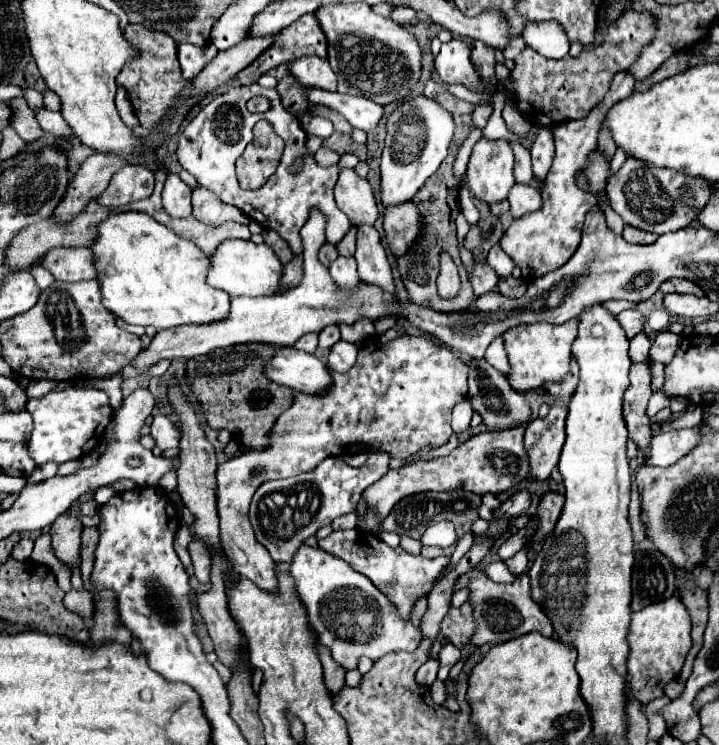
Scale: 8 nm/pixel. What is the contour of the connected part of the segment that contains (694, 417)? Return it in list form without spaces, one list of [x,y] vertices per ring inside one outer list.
[[[693,403],[686,411],[672,422],[661,424],[660,431],[667,432],[674,429],[691,428],[701,424],[703,420],[703,409]]]

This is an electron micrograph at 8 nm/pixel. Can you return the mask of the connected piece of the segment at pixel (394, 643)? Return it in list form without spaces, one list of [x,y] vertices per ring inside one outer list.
[[[301,546],[297,550],[297,554],[293,556],[289,572],[297,582],[299,598],[305,604],[305,610],[309,614],[309,624],[317,632],[319,644],[329,648],[333,660],[337,664],[341,664],[345,670],[357,668],[357,662],[361,656],[377,660],[391,652],[411,652],[421,644],[421,630],[417,626],[413,626],[411,622],[405,622],[405,618],[401,618],[397,614],[397,608],[389,602],[389,598],[385,598],[385,594],[381,594],[369,578],[355,572],[345,560],[331,556],[331,554],[323,552],[321,548]]]

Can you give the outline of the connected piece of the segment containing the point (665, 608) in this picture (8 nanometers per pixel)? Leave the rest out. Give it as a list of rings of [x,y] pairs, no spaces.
[[[671,596],[665,602],[655,602],[653,606],[645,606],[639,612],[633,612],[631,632],[629,632],[629,684],[633,696],[647,704],[665,694],[665,686],[675,680],[683,668],[685,656],[691,648],[691,620],[689,614],[679,600],[679,596]]]

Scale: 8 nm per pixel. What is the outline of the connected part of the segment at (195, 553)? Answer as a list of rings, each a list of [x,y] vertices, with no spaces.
[[[193,536],[193,540],[187,546],[191,560],[193,560],[193,568],[195,568],[195,576],[199,582],[209,584],[209,574],[211,574],[211,556],[207,546],[201,542],[201,538]]]

